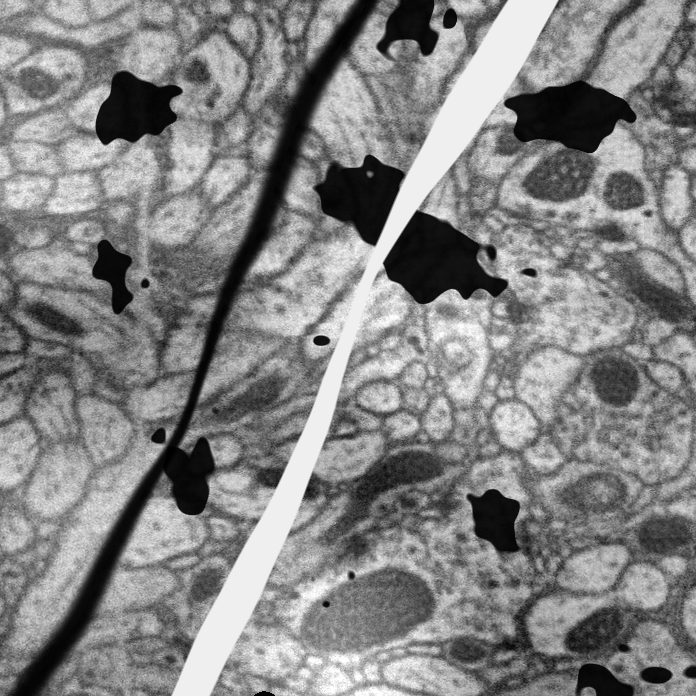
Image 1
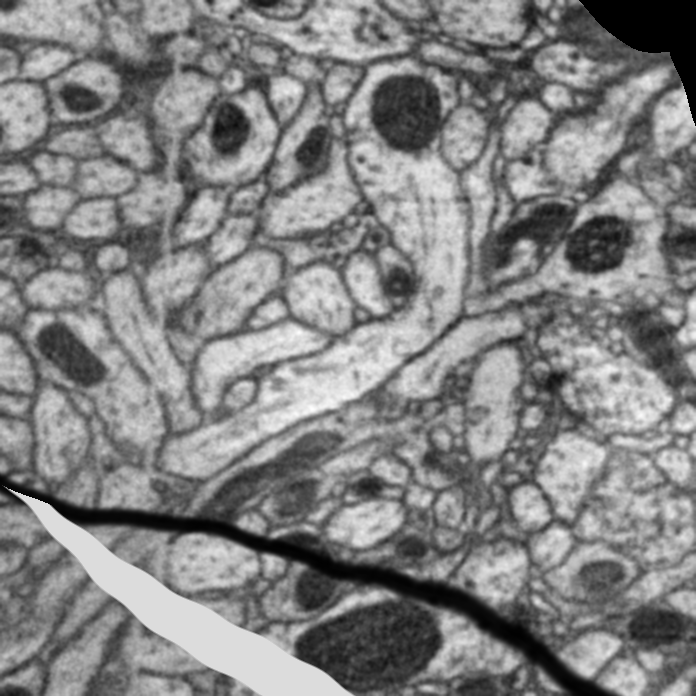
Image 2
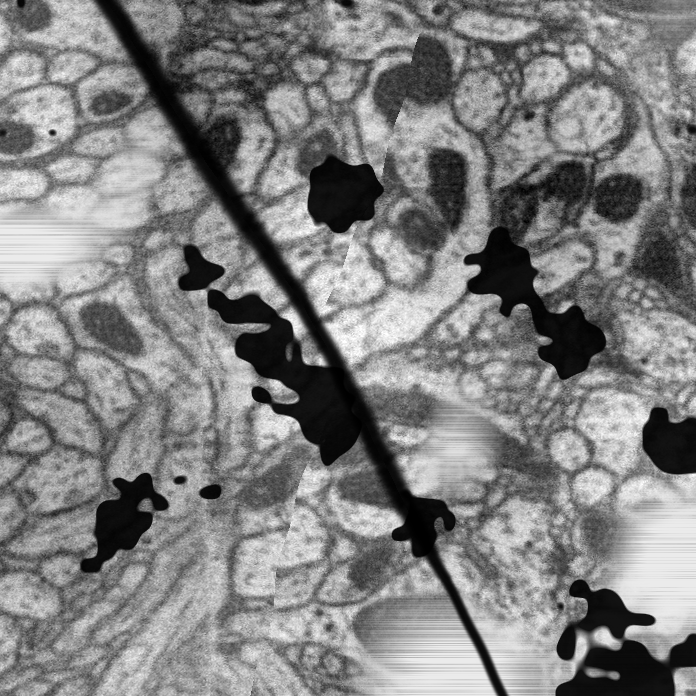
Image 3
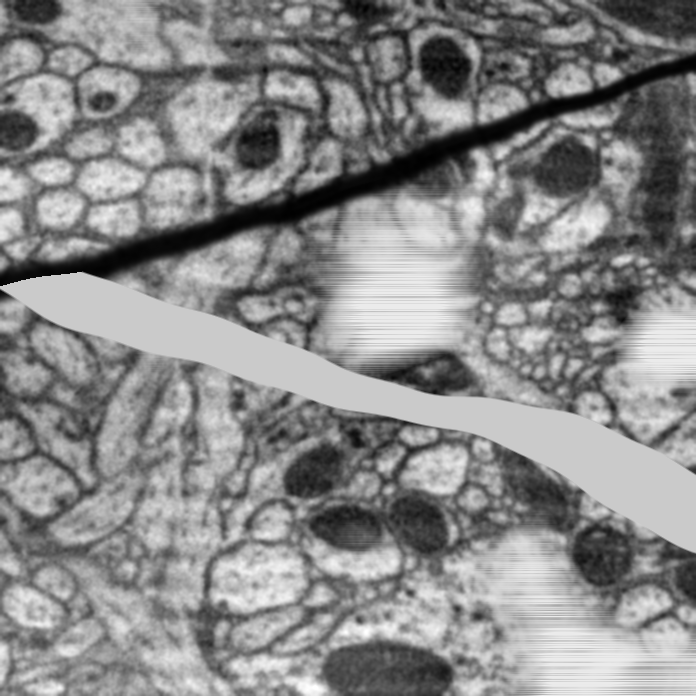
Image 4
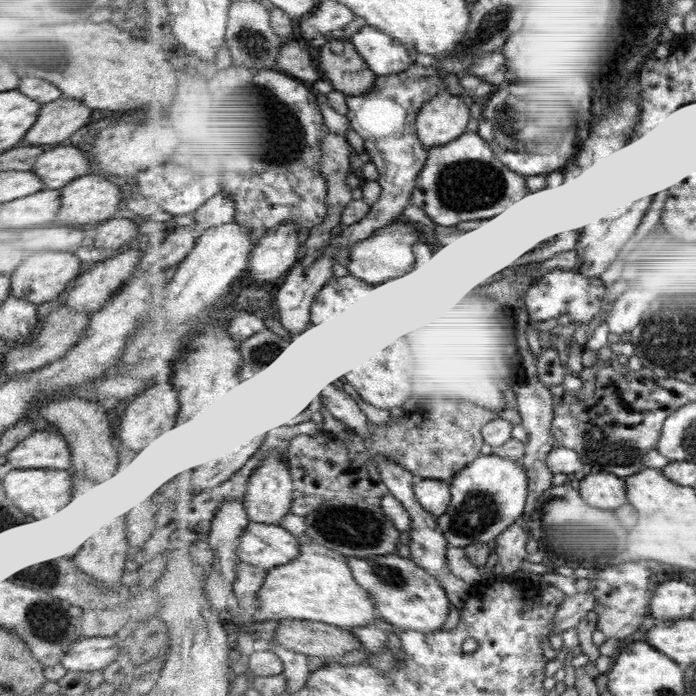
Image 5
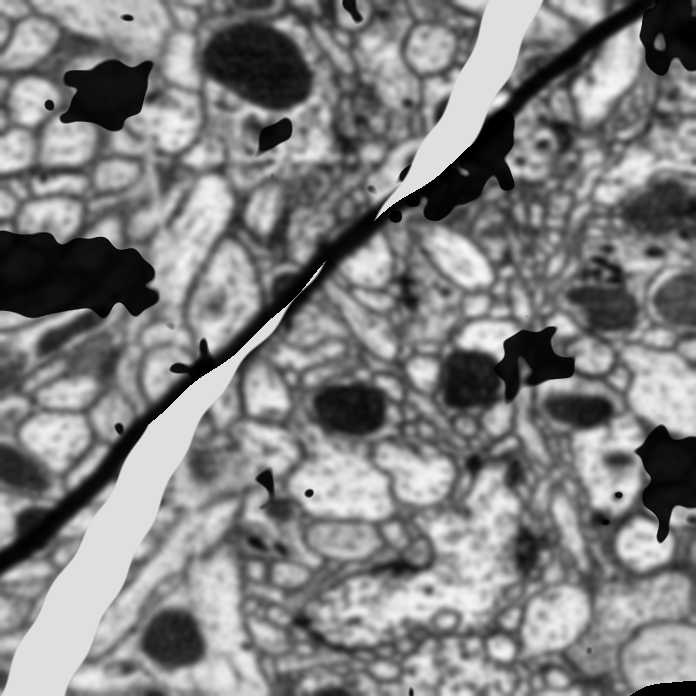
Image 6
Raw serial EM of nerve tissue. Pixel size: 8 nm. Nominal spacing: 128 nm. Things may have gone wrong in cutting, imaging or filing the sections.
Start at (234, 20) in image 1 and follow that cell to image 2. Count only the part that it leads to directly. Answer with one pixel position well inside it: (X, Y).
(287, 95)

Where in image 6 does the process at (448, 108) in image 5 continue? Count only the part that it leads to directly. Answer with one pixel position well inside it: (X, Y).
(431, 49)

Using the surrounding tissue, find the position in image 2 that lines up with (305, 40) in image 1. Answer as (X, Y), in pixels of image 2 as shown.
(346, 98)

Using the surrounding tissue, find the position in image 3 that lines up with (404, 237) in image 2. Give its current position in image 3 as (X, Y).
(427, 192)

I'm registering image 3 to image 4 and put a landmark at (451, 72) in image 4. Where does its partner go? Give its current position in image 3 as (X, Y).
(425, 70)

